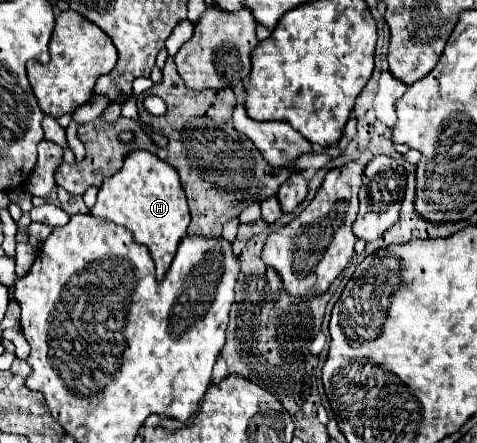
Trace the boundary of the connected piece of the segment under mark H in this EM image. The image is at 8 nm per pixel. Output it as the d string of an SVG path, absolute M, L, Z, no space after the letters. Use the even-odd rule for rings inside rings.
M133 150L125 158L123 168L103 182L97 204L91 208L91 216L127 228L137 244L147 246L155 262L159 282L165 278L177 246L183 236L187 236L187 226L191 222L177 172L147 150Z

